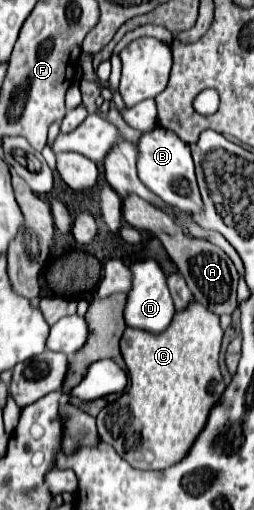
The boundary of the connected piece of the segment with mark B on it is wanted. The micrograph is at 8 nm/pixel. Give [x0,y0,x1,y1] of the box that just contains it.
[137,129,201,211]

